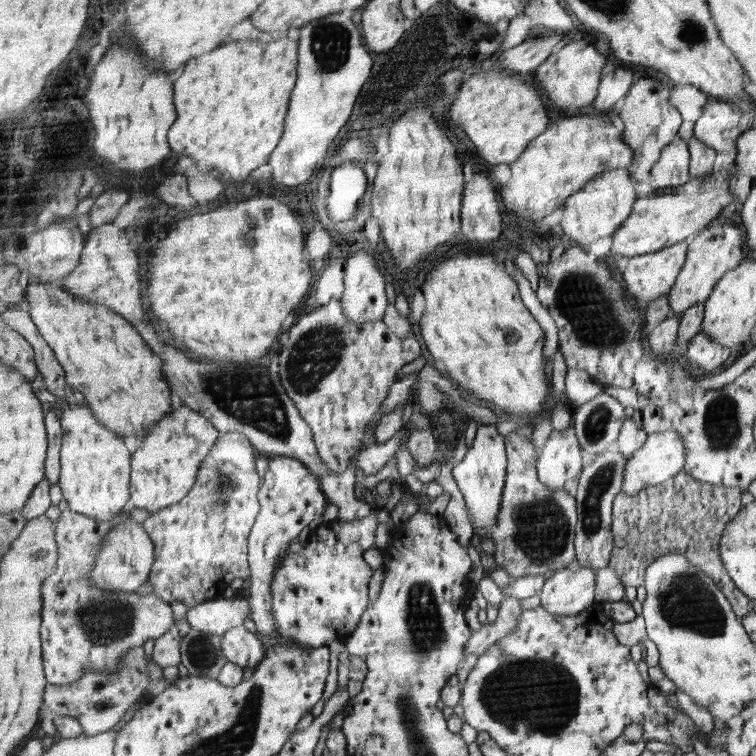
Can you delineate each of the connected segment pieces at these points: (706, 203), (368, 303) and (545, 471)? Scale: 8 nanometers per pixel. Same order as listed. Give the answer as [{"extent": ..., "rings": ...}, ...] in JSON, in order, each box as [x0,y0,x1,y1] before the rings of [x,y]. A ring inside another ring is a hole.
[{"extent":[610,170,733,259],"rings":[[[721,170],[715,176],[711,174],[701,180],[690,180],[683,187],[655,190],[648,197],[636,202],[631,217],[613,235],[610,254],[616,258],[626,256],[631,259],[659,252],[665,247],[683,242],[689,236],[699,235],[710,227],[711,223],[715,223],[715,219],[725,206],[733,203],[730,188],[729,170]]]},{"extent":[339,256,387,325],"rings":[[[375,256],[371,260],[355,262],[349,258],[345,262],[346,289],[339,300],[350,321],[359,325],[383,318],[387,310],[387,278]]]},{"extent":[537,424,585,490],"rings":[[[572,424],[566,431],[553,431],[539,454],[537,470],[540,479],[550,488],[561,490],[567,480],[579,478],[585,467],[583,451]]]}]

